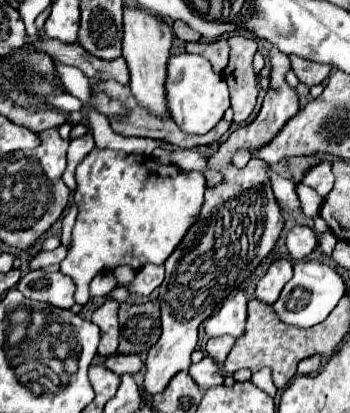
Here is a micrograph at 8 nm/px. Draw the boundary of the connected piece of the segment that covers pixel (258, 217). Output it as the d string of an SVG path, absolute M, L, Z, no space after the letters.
M271 47L269 63L271 89L263 99L259 115L251 123L239 125L227 137L227 141L219 145L217 153L207 159L207 169L219 171L223 181L205 189L205 203L201 205L197 221L189 227L171 257L167 257L163 263L165 281L159 287L161 337L155 347L149 349L145 363L147 371L143 385L149 395L163 391L175 373L189 369L189 357L197 347L199 325L271 253L279 233L285 227L285 219L271 189L271 179L267 173L269 165L259 157L251 157L243 169L233 165L233 155L237 151L259 151L285 127L291 117L299 113L297 93L285 81L285 75L291 71L289 55L283 55L277 47Z

